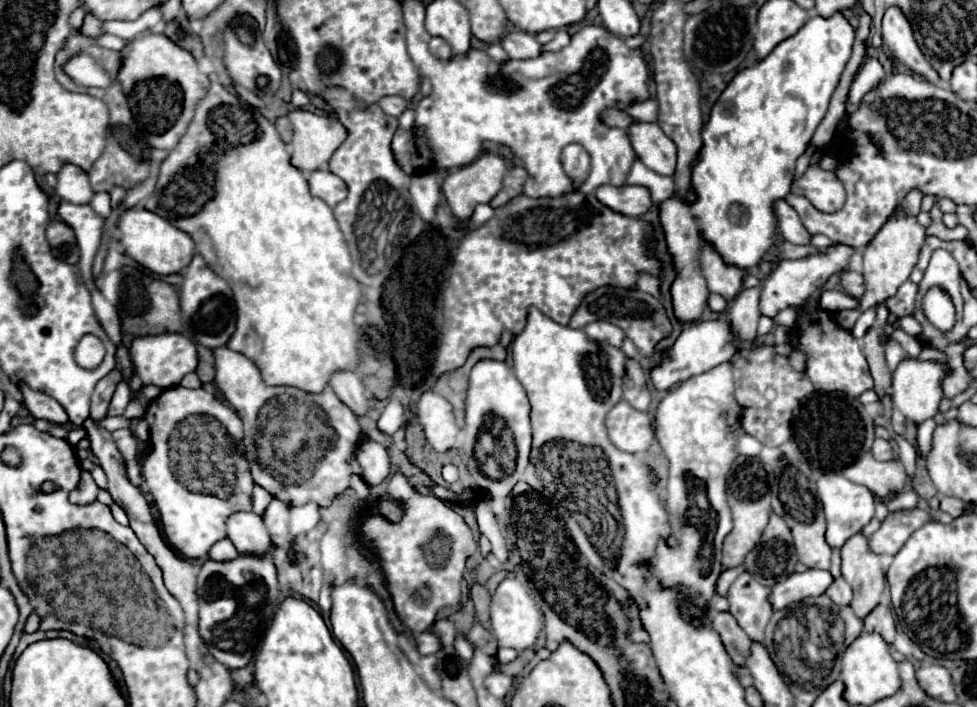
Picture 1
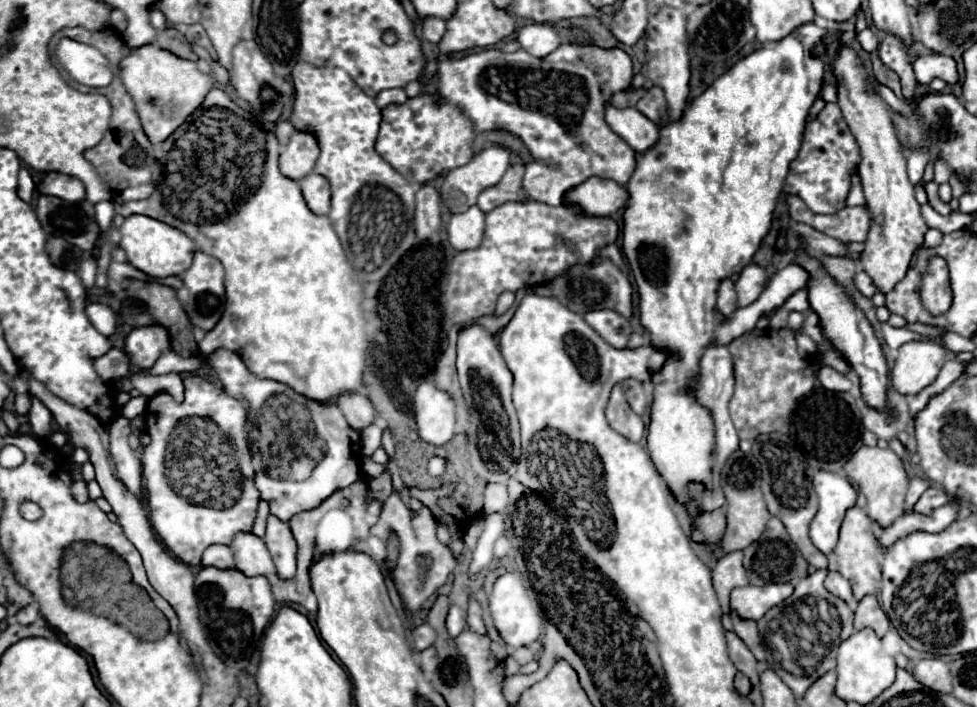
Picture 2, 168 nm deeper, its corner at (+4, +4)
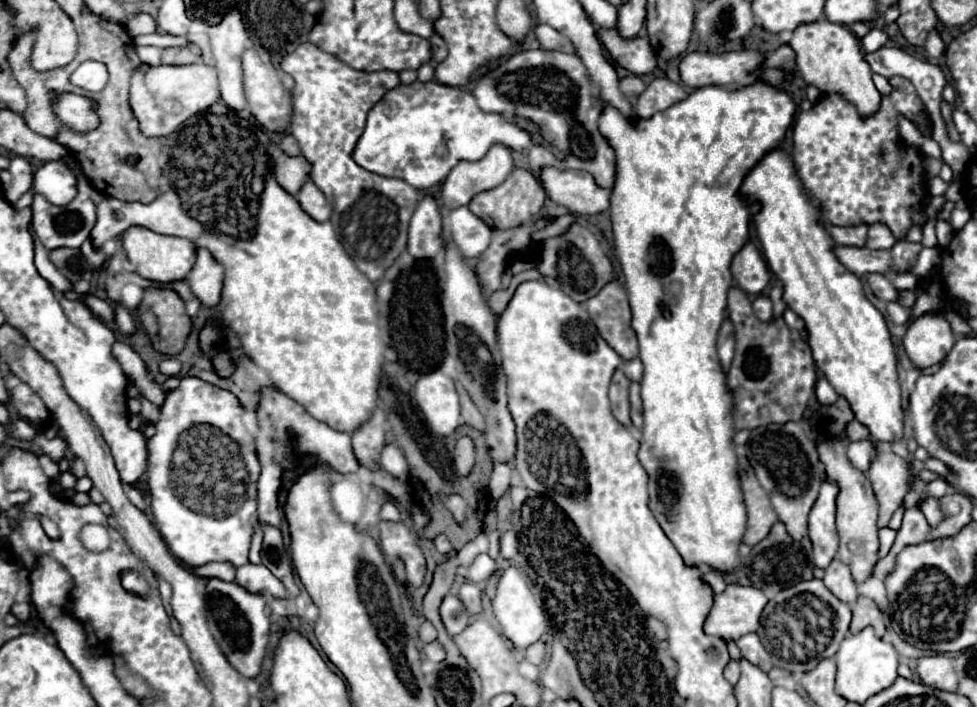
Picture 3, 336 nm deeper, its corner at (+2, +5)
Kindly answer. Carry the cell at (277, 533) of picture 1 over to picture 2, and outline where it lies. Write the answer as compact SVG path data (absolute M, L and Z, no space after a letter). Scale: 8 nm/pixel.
M269 515L267 533L263 539L265 539L265 545L269 547L269 553L273 557L279 577L293 579L297 569L297 541L291 533L289 523L277 519L275 515Z

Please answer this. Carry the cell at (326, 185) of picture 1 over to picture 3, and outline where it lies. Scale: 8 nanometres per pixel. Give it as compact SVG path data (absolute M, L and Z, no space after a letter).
M307 180L303 184L303 188L297 194L297 202L301 204L301 208L317 222L325 222L331 216L331 204L327 202L325 194L311 182Z

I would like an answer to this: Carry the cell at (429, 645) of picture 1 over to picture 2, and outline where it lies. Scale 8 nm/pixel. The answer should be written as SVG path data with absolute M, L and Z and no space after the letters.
M427 623L419 625L415 631L413 631L413 641L415 641L415 649L417 651L423 651L427 647L431 647L435 643L435 637L437 633L433 631L433 627L429 627Z

